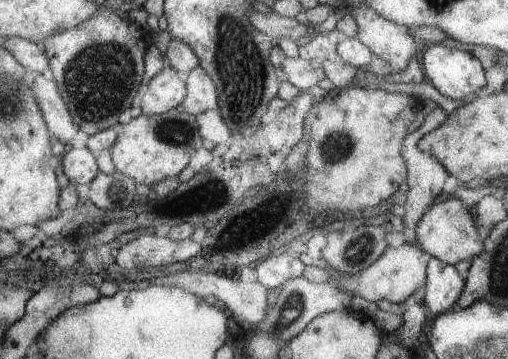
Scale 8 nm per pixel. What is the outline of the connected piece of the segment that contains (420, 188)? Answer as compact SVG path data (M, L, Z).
M440 106L435 107L428 113L427 119L418 130L414 130L412 133L408 134L403 143L403 151L401 155L407 162L407 185L408 191L406 193L405 200L405 213L401 217L403 221L402 233L404 241L406 244L416 243L415 239L415 227L417 221L422 217L422 214L430 207L434 201L438 200L438 197L442 195L440 191L442 189L442 183L444 179L448 177L449 173L445 170L445 167L437 160L434 156L428 155L427 153L421 152L416 143L418 140L428 132L436 129L444 120L447 118L446 112L440 108Z

